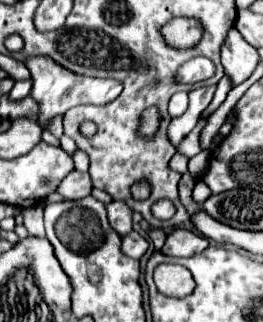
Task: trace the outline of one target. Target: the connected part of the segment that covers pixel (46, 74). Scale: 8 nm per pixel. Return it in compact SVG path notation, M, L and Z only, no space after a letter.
M28 60L26 62L30 74L32 74L32 92L30 96L38 104L38 122L40 126L46 126L52 118L66 114L70 108L80 106L80 104L108 104L114 98L120 96L122 84L118 80L110 78L88 78L88 76L78 76L74 72L66 72L60 64L54 64L54 60Z

